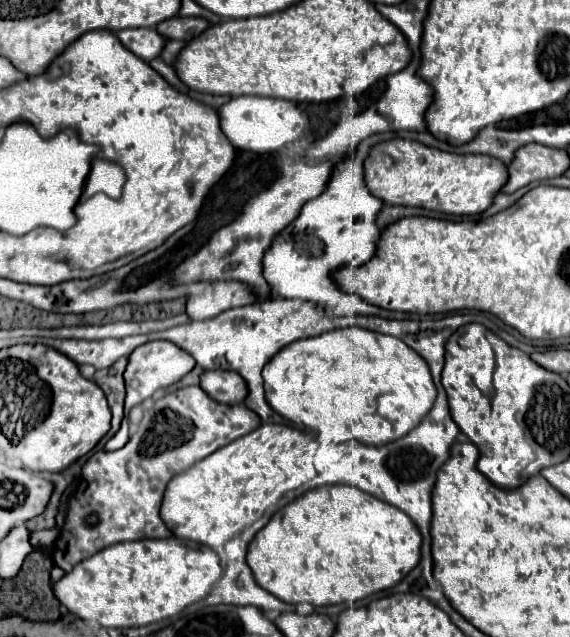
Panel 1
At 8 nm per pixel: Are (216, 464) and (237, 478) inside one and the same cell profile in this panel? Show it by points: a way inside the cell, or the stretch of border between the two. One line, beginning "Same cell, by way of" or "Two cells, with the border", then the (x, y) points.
Same cell, by way of (222, 462)

